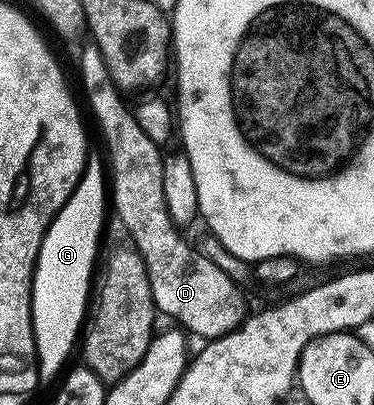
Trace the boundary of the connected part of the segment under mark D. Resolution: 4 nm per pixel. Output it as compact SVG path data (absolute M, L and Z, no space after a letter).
M88 43L82 51L82 57L80 59L80 69L82 71L82 81L84 83L85 89L88 91L88 101L92 107L92 111L100 123L100 127L104 133L104 137L106 139L106 143L108 145L108 149L110 151L110 159L108 155L108 161L110 164L110 185L114 187L114 193L112 189L112 205L116 207L116 211L123 223L126 227L127 231L130 233L131 239L129 239L135 246L136 250L139 252L140 256L144 259L144 264L147 267L147 276L150 277L150 285L151 285L151 295L152 299L155 301L155 305L157 310L164 316L164 314L176 319L189 334L194 333L203 340L216 339L218 336L225 335L226 333L234 330L236 327L239 327L240 324L244 321L246 317L246 310L244 311L244 301L240 295L241 290L239 286L235 285L231 279L229 279L228 275L219 269L208 259L202 252L196 251L193 253L191 247L188 245L187 241L183 239L180 235L179 231L181 231L177 224L175 224L172 218L169 215L169 209L165 205L165 194L162 190L162 159L163 154L159 144L157 144L154 140L150 139L144 131L142 131L142 127L138 125L136 121L136 116L133 113L133 110L124 103L123 99L120 97L121 92L116 84L113 82L112 78L109 75L109 70L106 69L105 61L101 57L101 53L99 48L94 43Z

